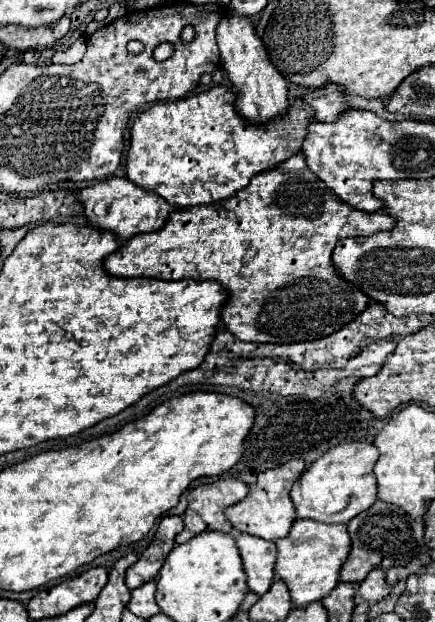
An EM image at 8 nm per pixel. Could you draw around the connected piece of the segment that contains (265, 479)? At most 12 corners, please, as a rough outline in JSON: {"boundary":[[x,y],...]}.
{"boundary":[[306,462],[260,472],[226,510],[234,530],[284,538],[296,520],[288,492]]}

